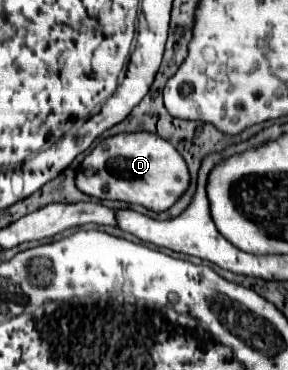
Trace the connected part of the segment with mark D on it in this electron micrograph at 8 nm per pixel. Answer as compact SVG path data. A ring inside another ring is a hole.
M123 132L105 138L85 156L75 186L99 200L121 200L141 204L153 212L169 210L189 184L189 170L181 154L153 132Z

